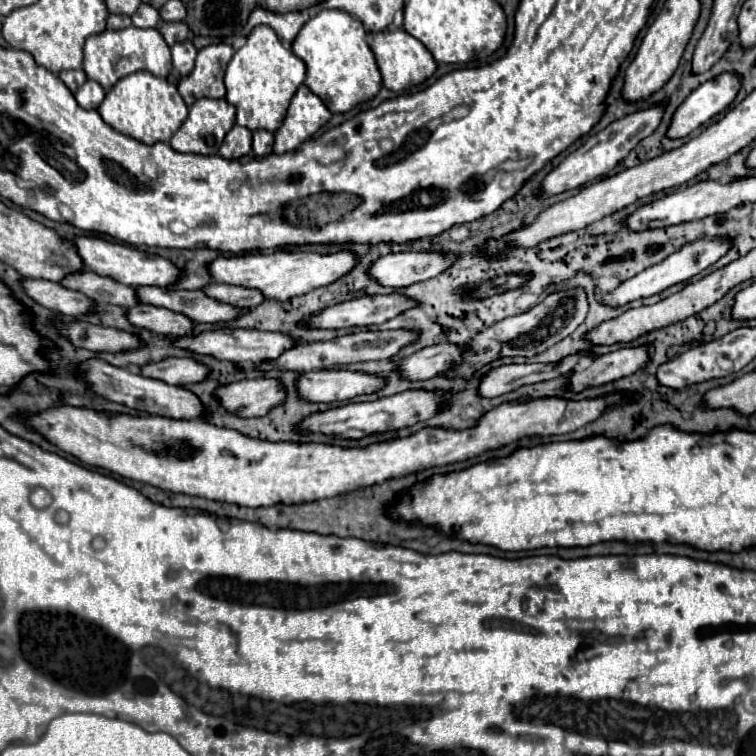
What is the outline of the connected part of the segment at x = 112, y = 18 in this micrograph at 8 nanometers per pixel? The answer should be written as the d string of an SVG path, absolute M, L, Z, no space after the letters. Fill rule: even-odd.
M110 14L108 16L108 28L112 30L120 30L120 28L128 28L132 22L130 22L130 16L120 16L120 14Z

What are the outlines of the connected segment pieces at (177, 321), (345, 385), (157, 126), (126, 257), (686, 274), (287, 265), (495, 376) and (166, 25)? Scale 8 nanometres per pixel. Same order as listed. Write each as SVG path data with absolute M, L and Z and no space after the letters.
M136 304L124 312L130 324L136 328L146 328L156 334L168 334L168 336L180 336L192 332L192 320L188 320L182 314L170 312L166 308L156 308L150 304Z
M312 370L296 378L298 398L306 402L338 402L376 392L384 382L378 376L348 370Z
M134 72L122 78L106 94L98 112L104 118L104 122L112 126L116 132L140 140L144 144L170 142L172 134L182 126L182 122L188 116L188 108L182 96L178 94L176 86L170 84L166 78L152 76L150 72Z
M70 236L70 242L76 246L76 252L80 254L84 266L88 266L88 270L100 274L100 276L110 276L120 284L126 286L160 286L166 288L170 284L174 284L180 276L180 270L166 258L148 254L148 252L140 252L132 246L124 246L124 244L116 244L98 236Z
M704 238L704 240L698 240L698 242L690 242L690 244L686 244L680 252L670 254L664 262L660 262L660 264L656 264L656 266L650 266L650 268L646 268L644 272L636 274L634 278L620 282L614 290L604 292L604 294L598 298L598 302L604 304L604 306L616 308L616 306L624 306L624 304L628 304L628 302L640 300L640 298L648 298L648 296L660 294L662 290L666 290L666 288L670 288L670 286L674 286L674 284L678 284L678 282L686 282L688 278L700 274L704 268L708 268L710 264L714 264L718 258L722 258L722 256L730 250L730 246L732 246L732 242L730 242L728 238Z
M280 250L280 252L272 252L272 254L246 254L246 256L230 256L230 258L220 256L220 258L212 260L206 268L208 268L212 282L254 288L254 290L260 290L264 294L264 298L268 298L268 300L284 302L292 296L300 296L300 294L306 294L320 286L332 284L340 276L348 274L354 268L356 260L358 258L348 250L328 254L328 256L320 256L320 254L312 254L312 252Z
M582 354L568 356L560 364L508 364L508 366L498 366L482 378L480 396L494 398L494 396L502 396L506 392L512 392L524 384L536 384L536 382L558 378L562 374L572 372L572 368L576 366L580 356Z
M160 22L158 30L168 46L174 46L176 42L184 42L190 38L190 30L184 22Z

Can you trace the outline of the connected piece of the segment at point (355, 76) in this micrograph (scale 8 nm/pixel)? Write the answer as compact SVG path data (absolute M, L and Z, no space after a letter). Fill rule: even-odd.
M322 10L310 18L296 36L292 52L306 64L304 84L322 98L330 112L348 112L372 100L382 86L382 76L368 46L366 30L356 16L344 10Z

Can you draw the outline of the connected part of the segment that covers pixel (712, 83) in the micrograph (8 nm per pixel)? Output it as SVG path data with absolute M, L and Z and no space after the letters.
M720 74L700 84L676 108L672 122L666 130L666 136L684 138L696 128L704 126L706 122L710 122L710 118L720 114L734 100L738 90L740 90L740 78L736 78L736 74Z

